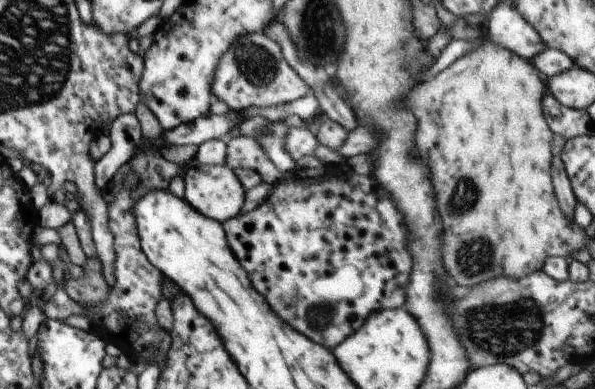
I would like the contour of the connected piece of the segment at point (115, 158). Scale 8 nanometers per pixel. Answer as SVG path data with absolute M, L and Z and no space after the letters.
M135 112L123 114L112 121L108 137L111 148L99 161L94 163L95 183L99 189L105 189L119 168L126 164L142 147L139 118Z

